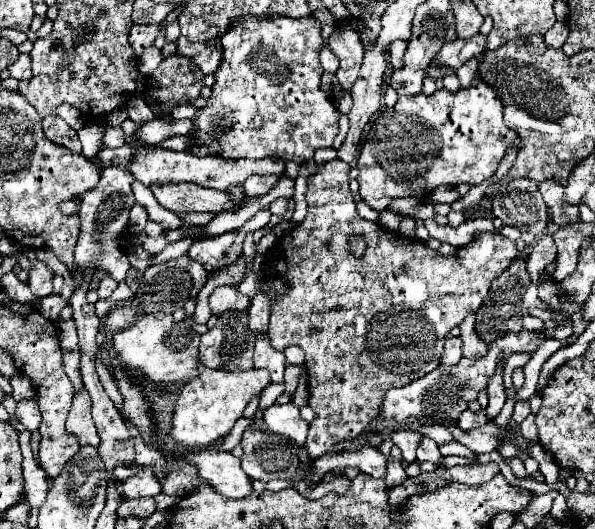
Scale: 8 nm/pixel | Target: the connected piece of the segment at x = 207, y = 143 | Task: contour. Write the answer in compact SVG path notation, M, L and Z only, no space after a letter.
M242 16L242 18L236 18L230 24L230 30L226 30L226 34L222 36L222 62L220 62L220 68L214 74L216 82L212 86L212 96L208 98L206 106L200 108L196 112L196 116L192 118L194 130L192 130L190 138L194 138L194 146L190 148L190 154L194 154L194 156L220 156L224 160L280 156L284 160L292 160L296 164L302 164L308 158L312 158L318 148L332 146L332 142L338 134L338 116L340 116L340 112L334 106L334 98L320 90L320 78L322 78L324 70L320 66L318 54L322 50L322 44L324 44L322 42L322 24L316 18L298 18L298 20L286 18L286 16Z

